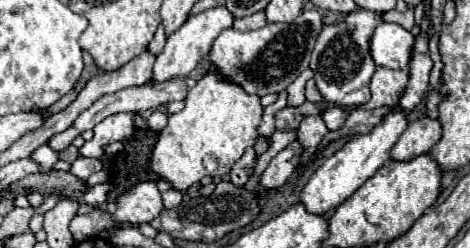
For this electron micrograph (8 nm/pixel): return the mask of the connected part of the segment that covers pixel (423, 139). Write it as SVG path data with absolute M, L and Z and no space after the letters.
M423 116L407 126L397 144L391 150L393 160L411 160L419 154L427 154L441 138L441 124L429 116Z

